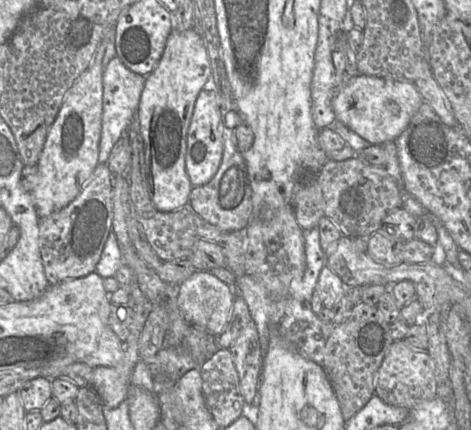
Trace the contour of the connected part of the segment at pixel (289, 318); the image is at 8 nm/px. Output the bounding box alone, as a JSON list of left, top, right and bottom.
[235,228,327,366]

